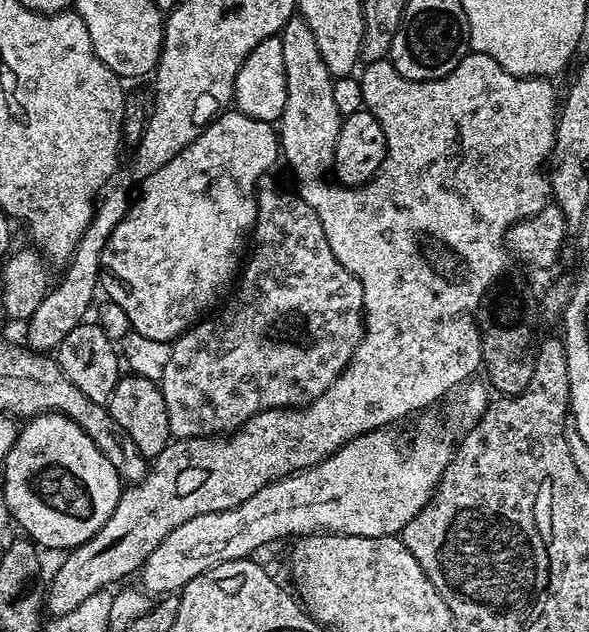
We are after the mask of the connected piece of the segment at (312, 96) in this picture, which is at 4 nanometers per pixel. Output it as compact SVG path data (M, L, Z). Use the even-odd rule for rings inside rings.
M301 16L289 18L284 24L280 35L280 49L284 56L284 80L286 81L286 95L284 96L284 112L276 126L276 133L280 143L280 154L286 158L286 166L290 169L290 174L294 177L293 189L320 216L320 224L324 228L324 236L328 236L328 248L332 248L332 256L360 280L360 288L364 292L364 333L352 360L342 371L342 375L335 380L315 402L310 402L301 408L291 408L288 410L265 410L256 416L252 416L240 429L233 431L229 436L215 436L213 438L180 438L171 440L149 463L146 474L142 481L137 484L130 484L123 489L120 500L108 516L104 528L92 536L82 546L69 551L66 558L58 566L58 571L54 574L54 579L48 582L48 589L45 591L45 609L51 610L51 615L67 614L88 596L96 592L113 587L113 582L118 582L121 578L126 578L129 574L137 575L142 566L152 556L152 552L172 532L172 528L180 528L184 520L192 520L192 516L200 516L208 512L224 512L244 504L248 496L256 496L260 488L264 488L273 482L279 482L281 478L287 478L289 474L297 474L299 470L306 470L310 466L320 464L334 454L341 446L348 444L354 438L359 438L361 434L374 434L381 426L386 426L389 422L398 422L401 418L406 418L409 414L414 414L417 410L422 410L425 406L430 406L433 402L438 402L446 393L457 391L467 380L473 379L474 374L479 373L482 366L482 331L476 321L476 315L483 305L482 297L490 290L490 285L501 276L506 270L506 232L520 218L530 218L538 214L551 201L550 179L547 174L548 159L550 153L554 151L554 129L558 123L558 112L560 109L560 94L554 91L554 82L544 78L517 78L515 74L508 73L492 56L477 52L467 52L464 60L448 72L448 76L428 80L430 86L410 86L410 106L402 102L402 110L398 110L398 174L382 174L386 182L382 186L373 186L367 182L364 186L343 186L332 177L334 168L334 149L338 139L338 127L340 125L340 115L336 108L336 100L332 100L332 88L334 87L334 75L328 72L328 64L324 64L324 56L320 56L320 48L316 48L316 36L312 36L312 28Z

